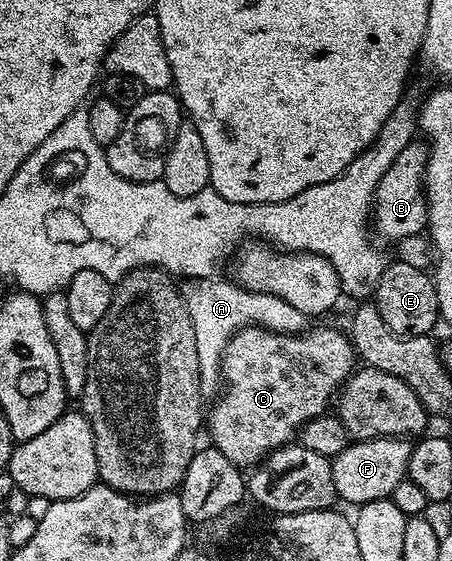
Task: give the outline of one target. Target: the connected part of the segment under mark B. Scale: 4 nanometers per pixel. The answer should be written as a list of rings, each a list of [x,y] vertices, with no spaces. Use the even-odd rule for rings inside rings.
[[[413,140],[405,144],[405,149],[397,155],[397,160],[393,160],[393,164],[389,164],[385,171],[385,176],[381,176],[381,184],[377,184],[371,208],[373,234],[380,243],[403,242],[406,238],[427,230],[427,152],[428,147],[422,141]]]

